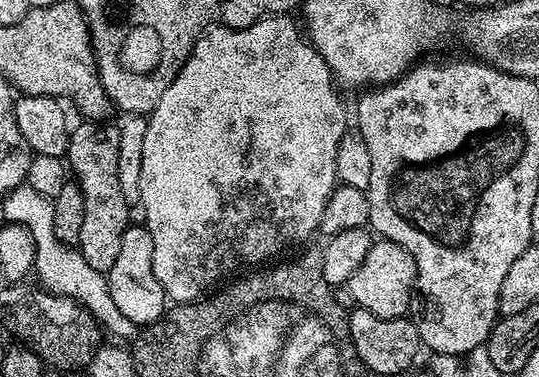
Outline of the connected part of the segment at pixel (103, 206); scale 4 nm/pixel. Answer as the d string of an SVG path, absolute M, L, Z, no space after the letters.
M83 121L80 124L79 128L71 131L65 156L70 174L85 197L85 229L77 249L92 269L106 273L117 262L121 237L125 237L129 226L127 218L133 215L132 208L125 201L125 193L121 193L121 180L117 178L117 149L121 145L121 133L111 121Z

